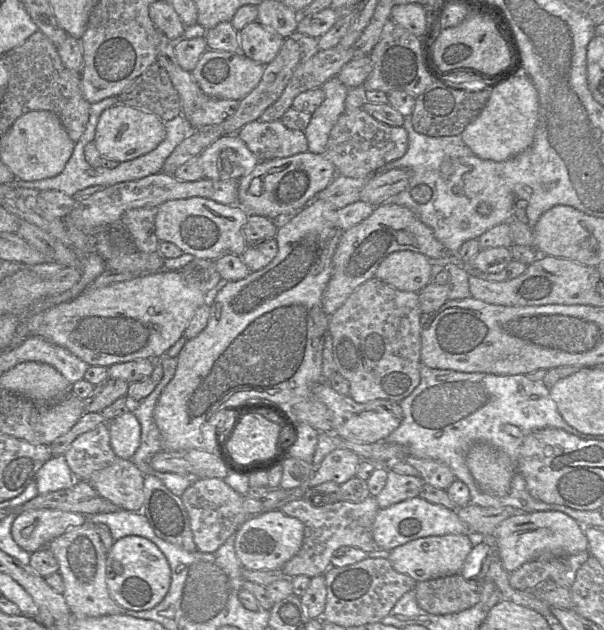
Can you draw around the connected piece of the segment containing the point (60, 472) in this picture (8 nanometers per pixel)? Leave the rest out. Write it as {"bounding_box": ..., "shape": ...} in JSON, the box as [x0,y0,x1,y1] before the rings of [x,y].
{"bounding_box":[34,455,78,495],"shape":[[[58,455],[53,456],[38,470],[34,480],[39,495],[42,495],[71,488],[78,479],[68,466],[65,456]]]}

